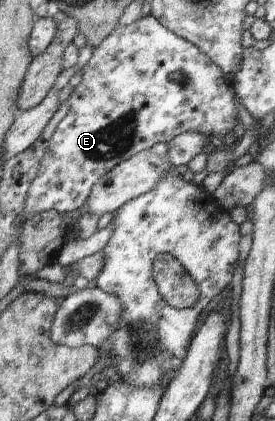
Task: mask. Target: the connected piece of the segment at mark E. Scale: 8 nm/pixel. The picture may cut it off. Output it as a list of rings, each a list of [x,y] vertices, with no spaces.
[[[154,16],[141,17],[137,22],[128,24],[127,26],[116,26],[112,33],[104,38],[100,45],[94,50],[92,57],[85,63],[80,71],[82,73],[82,81],[78,84],[69,96],[70,109],[66,116],[58,123],[56,131],[51,135],[48,142],[48,149],[41,159],[38,175],[32,180],[27,198],[25,201],[25,219],[32,214],[39,214],[48,210],[56,210],[61,214],[66,211],[74,211],[78,209],[86,199],[91,195],[91,189],[94,184],[106,175],[113,167],[119,163],[130,159],[138,152],[147,150],[156,144],[167,144],[177,135],[184,132],[202,132],[207,136],[220,135],[220,137],[233,131],[237,123],[237,111],[239,105],[234,102],[232,87],[227,81],[223,71],[206,55],[200,51],[193,43],[185,40],[183,37],[172,33],[164,24],[161,24]]]

